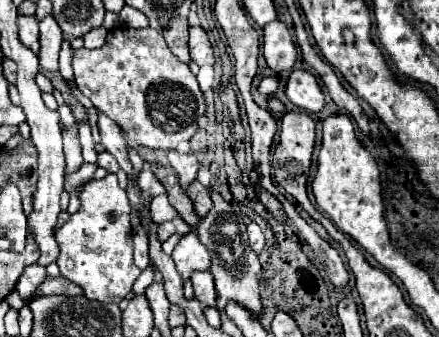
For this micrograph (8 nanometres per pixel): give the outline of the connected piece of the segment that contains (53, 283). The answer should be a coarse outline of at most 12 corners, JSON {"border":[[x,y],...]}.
{"border":[[47,277],[37,295],[83,295],[83,289],[65,281]]}

